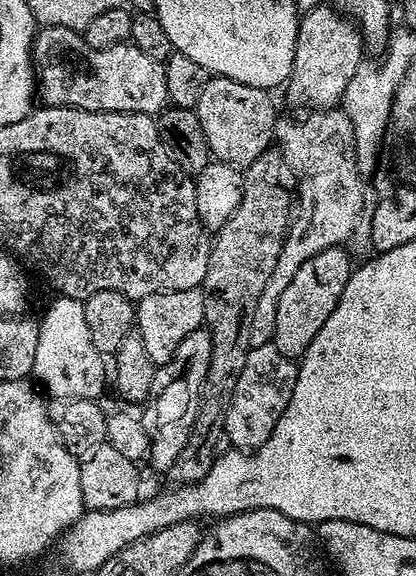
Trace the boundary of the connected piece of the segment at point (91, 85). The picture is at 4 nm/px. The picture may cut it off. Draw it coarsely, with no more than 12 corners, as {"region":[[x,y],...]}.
{"region":[[69,27],[33,37],[47,107],[156,116],[165,64]]}

